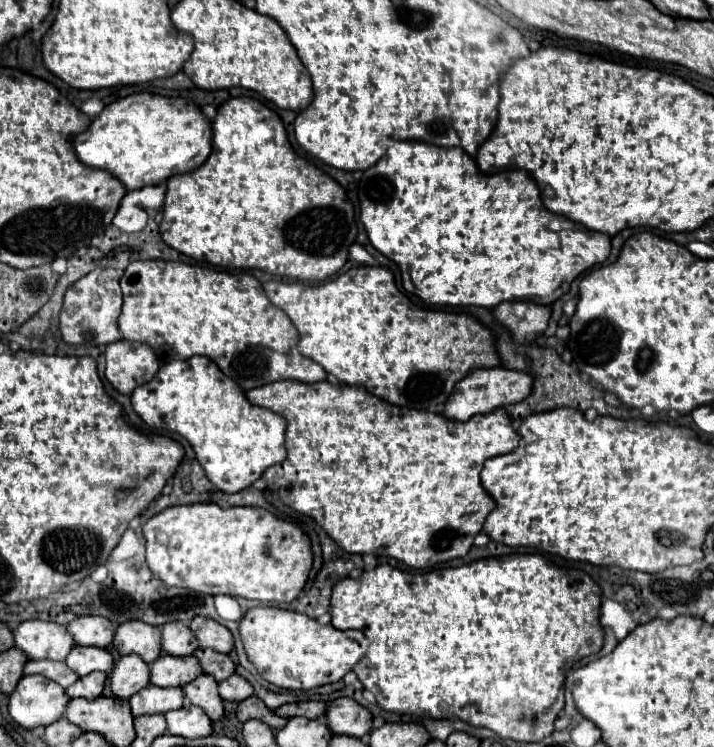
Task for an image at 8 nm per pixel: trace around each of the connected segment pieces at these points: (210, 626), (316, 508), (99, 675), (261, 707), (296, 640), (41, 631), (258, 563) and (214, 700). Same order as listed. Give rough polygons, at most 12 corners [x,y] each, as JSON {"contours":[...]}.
{"contours":[[[194,617],[190,631],[200,649],[230,653],[230,631],[208,617]],[[268,383],[266,489],[346,553],[464,557],[518,433]],[[94,671],[66,689],[70,699],[94,699],[102,693],[106,673]],[[256,695],[238,703],[236,719],[282,729],[286,719],[274,715]],[[252,607],[250,663],[272,685],[340,681],[366,653],[358,629]],[[40,619],[12,629],[32,661],[64,661],[74,641],[64,625]],[[174,505],[142,527],[166,587],[290,603],[310,539],[266,509]],[[210,675],[182,687],[186,703],[200,707],[212,721],[224,705]]]}

